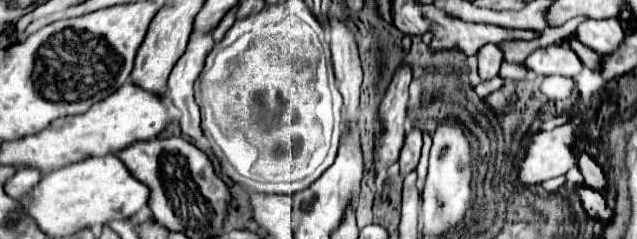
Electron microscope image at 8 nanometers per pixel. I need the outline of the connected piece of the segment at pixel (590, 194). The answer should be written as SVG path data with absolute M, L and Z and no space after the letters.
M580 184L580 186L576 186L576 194L590 218L598 218L600 222L608 222L612 218L612 210L608 208L608 204L600 192Z

